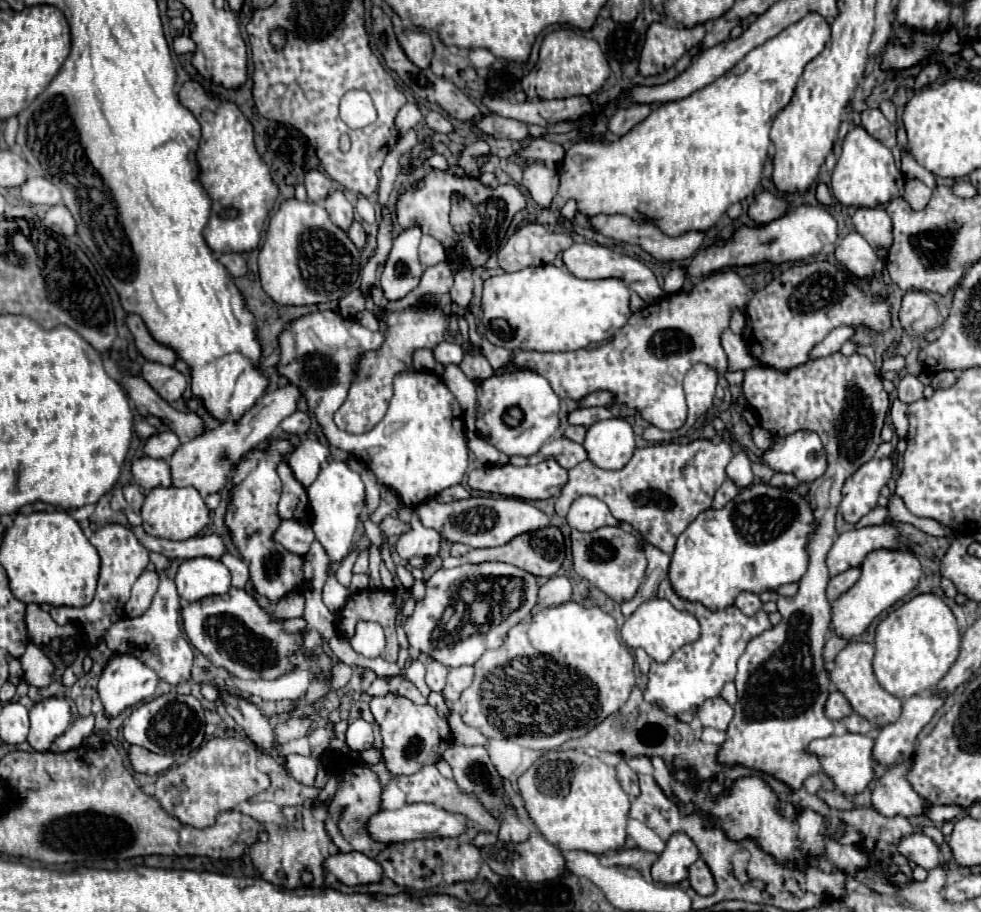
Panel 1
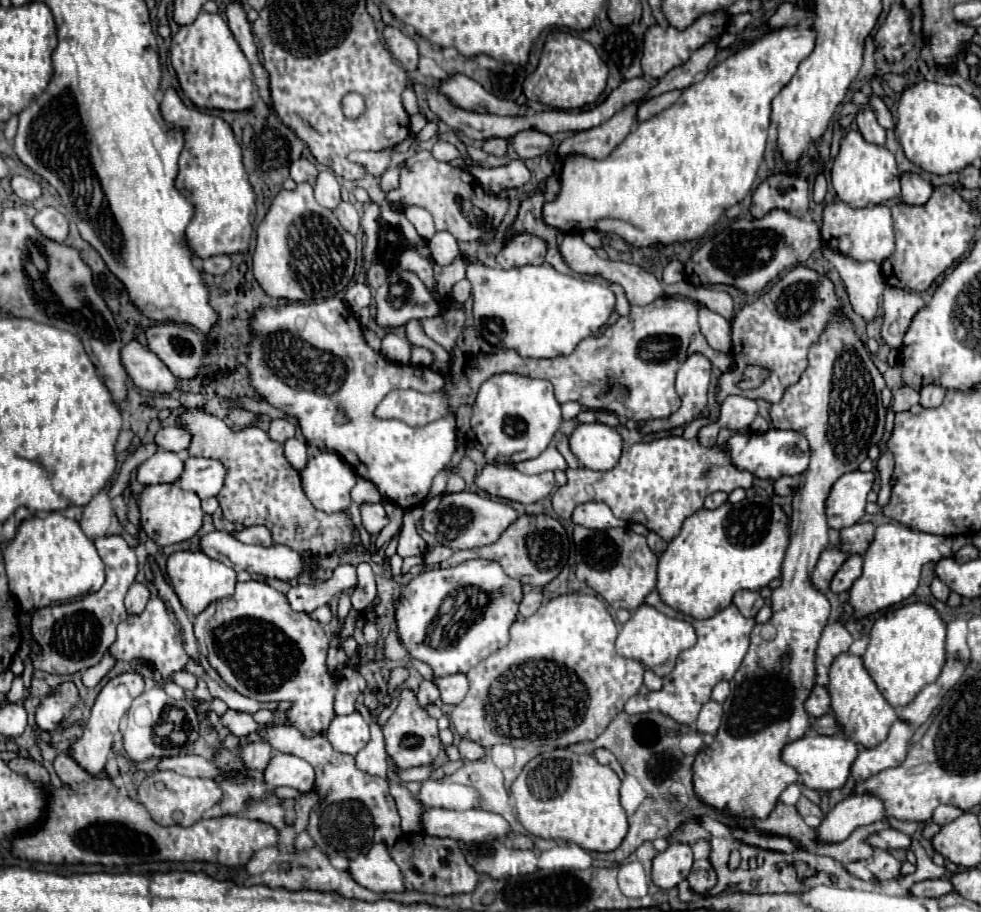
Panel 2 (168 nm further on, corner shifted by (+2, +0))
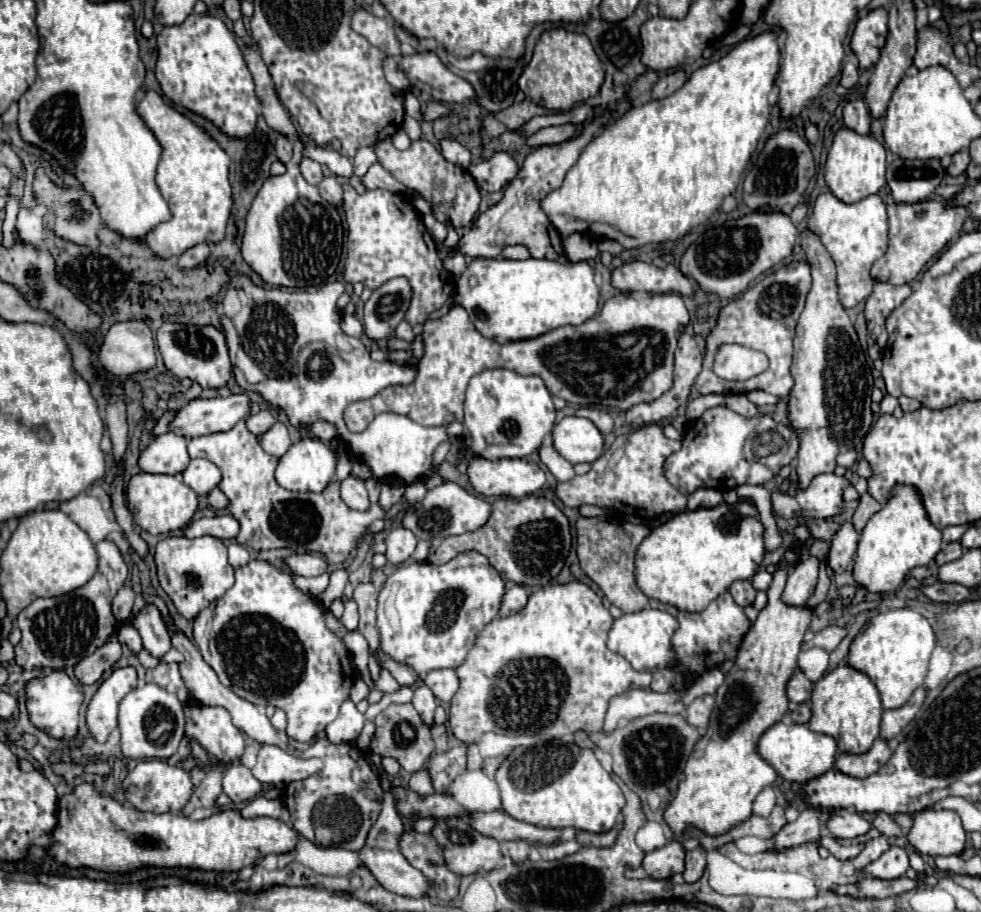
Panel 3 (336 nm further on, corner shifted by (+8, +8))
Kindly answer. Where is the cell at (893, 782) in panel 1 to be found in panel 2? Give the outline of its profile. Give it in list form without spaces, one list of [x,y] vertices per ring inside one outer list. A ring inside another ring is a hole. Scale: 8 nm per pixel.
[[[853,795],[847,799],[837,803],[815,827],[819,843],[841,843],[857,827],[875,823],[885,815],[883,803],[871,795]]]

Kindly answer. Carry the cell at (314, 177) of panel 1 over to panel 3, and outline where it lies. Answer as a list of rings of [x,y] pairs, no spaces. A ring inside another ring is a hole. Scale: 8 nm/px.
[[[279,135],[277,137],[277,143],[275,143],[275,151],[277,151],[277,157],[281,163],[287,163],[291,159],[291,143],[287,137]]]

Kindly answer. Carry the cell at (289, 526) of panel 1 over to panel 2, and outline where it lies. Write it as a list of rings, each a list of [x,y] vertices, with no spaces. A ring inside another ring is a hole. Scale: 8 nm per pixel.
[[[245,527],[241,531],[233,531],[231,533],[235,539],[239,539],[241,543],[263,543],[265,547],[269,547],[271,541],[271,533],[265,527]]]

